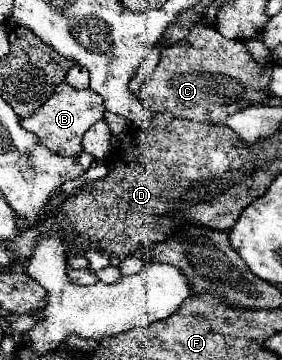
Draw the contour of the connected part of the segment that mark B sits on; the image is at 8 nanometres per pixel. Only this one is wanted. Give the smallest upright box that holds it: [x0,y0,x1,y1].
[22,83,104,157]

